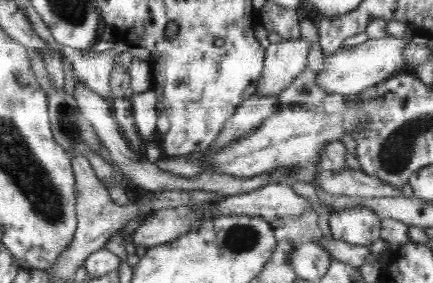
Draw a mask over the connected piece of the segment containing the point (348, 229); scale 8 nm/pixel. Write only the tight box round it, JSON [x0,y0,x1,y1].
[328,205,381,246]

